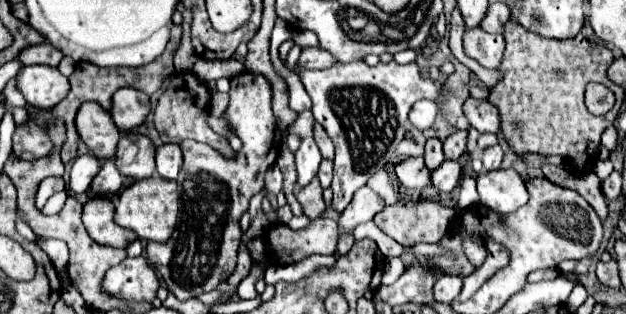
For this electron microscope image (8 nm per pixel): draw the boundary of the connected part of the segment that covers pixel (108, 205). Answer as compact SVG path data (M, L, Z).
M94 196L84 204L82 222L98 244L126 248L138 236L132 230L126 230L114 222L114 204L106 196Z

